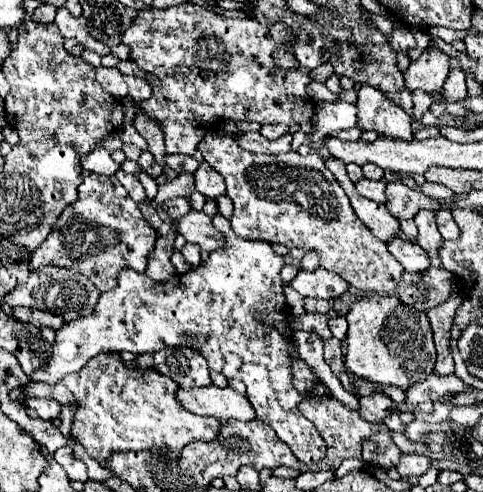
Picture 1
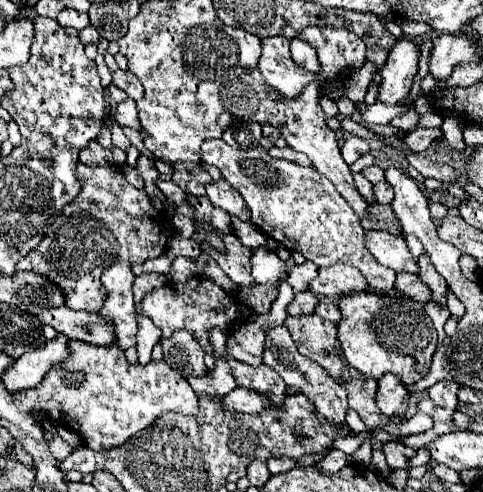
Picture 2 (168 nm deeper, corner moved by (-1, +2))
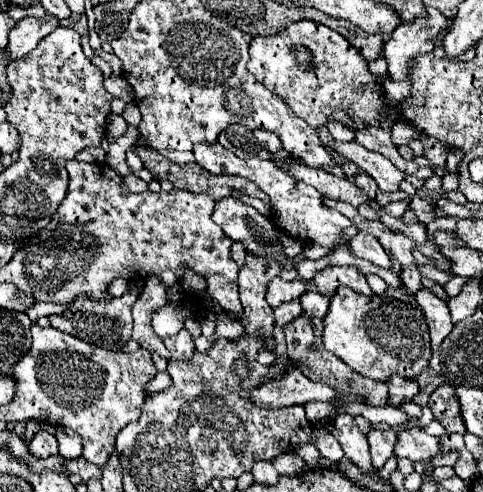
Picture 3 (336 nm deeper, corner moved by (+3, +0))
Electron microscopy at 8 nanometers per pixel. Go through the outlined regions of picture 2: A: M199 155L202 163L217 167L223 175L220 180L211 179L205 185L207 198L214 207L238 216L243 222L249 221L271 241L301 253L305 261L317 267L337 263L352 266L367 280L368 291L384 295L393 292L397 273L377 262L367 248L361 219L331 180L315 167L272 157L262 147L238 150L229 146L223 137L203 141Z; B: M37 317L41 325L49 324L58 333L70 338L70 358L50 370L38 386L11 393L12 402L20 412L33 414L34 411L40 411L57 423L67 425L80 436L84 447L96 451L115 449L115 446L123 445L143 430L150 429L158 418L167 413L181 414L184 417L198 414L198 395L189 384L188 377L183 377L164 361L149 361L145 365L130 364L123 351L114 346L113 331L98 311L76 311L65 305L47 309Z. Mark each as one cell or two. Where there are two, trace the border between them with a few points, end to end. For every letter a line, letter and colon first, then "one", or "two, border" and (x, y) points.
A: two, border (224, 177), (242, 198), (248, 220)
B: two, border (70, 341), (80, 340), (96, 345), (112, 344)

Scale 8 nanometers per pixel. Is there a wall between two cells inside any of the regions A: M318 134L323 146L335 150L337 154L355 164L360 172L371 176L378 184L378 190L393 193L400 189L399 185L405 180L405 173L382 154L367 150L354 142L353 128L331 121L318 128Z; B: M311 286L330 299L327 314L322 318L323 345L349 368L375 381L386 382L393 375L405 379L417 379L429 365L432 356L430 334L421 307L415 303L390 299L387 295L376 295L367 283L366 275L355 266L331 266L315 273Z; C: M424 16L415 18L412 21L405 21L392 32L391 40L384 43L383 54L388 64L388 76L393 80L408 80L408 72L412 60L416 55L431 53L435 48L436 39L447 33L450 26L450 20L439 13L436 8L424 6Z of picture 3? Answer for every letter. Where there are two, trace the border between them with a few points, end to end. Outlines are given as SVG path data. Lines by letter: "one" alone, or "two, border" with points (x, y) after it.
A: two, border (326, 125), (328, 132), (337, 141), (353, 141)
B: two, border (372, 294), (364, 295), (347, 285), (341, 285), (330, 296), (330, 299)
C: one

